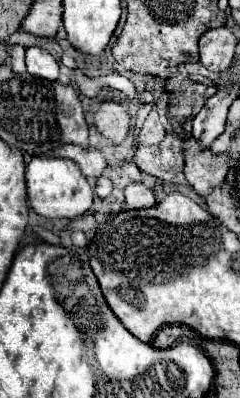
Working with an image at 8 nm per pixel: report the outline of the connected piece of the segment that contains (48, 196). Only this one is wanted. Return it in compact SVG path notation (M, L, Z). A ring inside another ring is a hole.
M34 156L26 168L26 182L28 202L32 210L44 218L76 218L90 210L92 188L72 160Z

